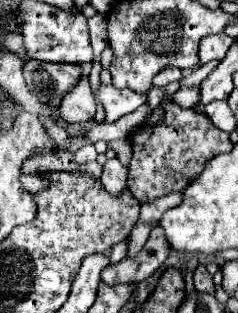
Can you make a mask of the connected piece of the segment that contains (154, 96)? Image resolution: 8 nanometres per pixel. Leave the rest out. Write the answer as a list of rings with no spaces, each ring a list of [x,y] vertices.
[[[174,82],[174,84],[168,84],[168,86],[160,88],[153,86],[148,92],[146,100],[146,104],[148,104],[151,108],[151,113],[154,111],[156,106],[160,104],[165,94],[172,95],[176,92],[176,90],[178,90],[178,88],[180,88],[180,84],[178,84],[178,82]]]

